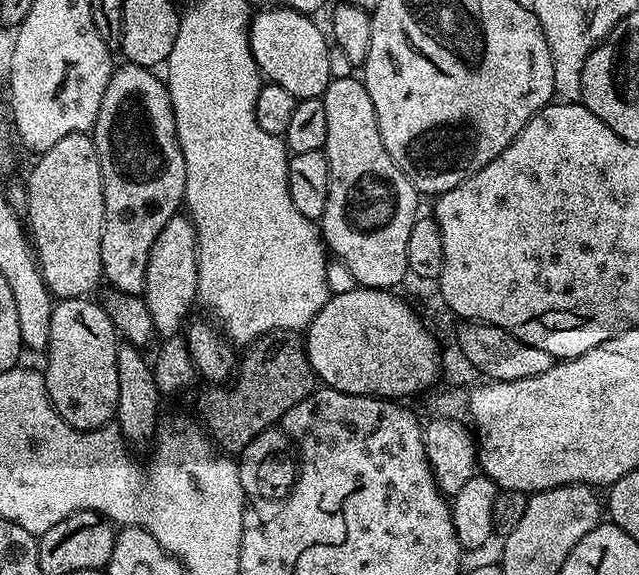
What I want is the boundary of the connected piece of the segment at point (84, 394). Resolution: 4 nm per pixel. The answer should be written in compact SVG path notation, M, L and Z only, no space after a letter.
M88 297L63 298L54 305L51 312L51 336L47 357L49 363L43 366L45 387L49 402L55 412L68 426L76 430L97 430L106 425L116 415L119 400L119 368L117 367L117 347L119 335L111 324L104 305L97 306Z

